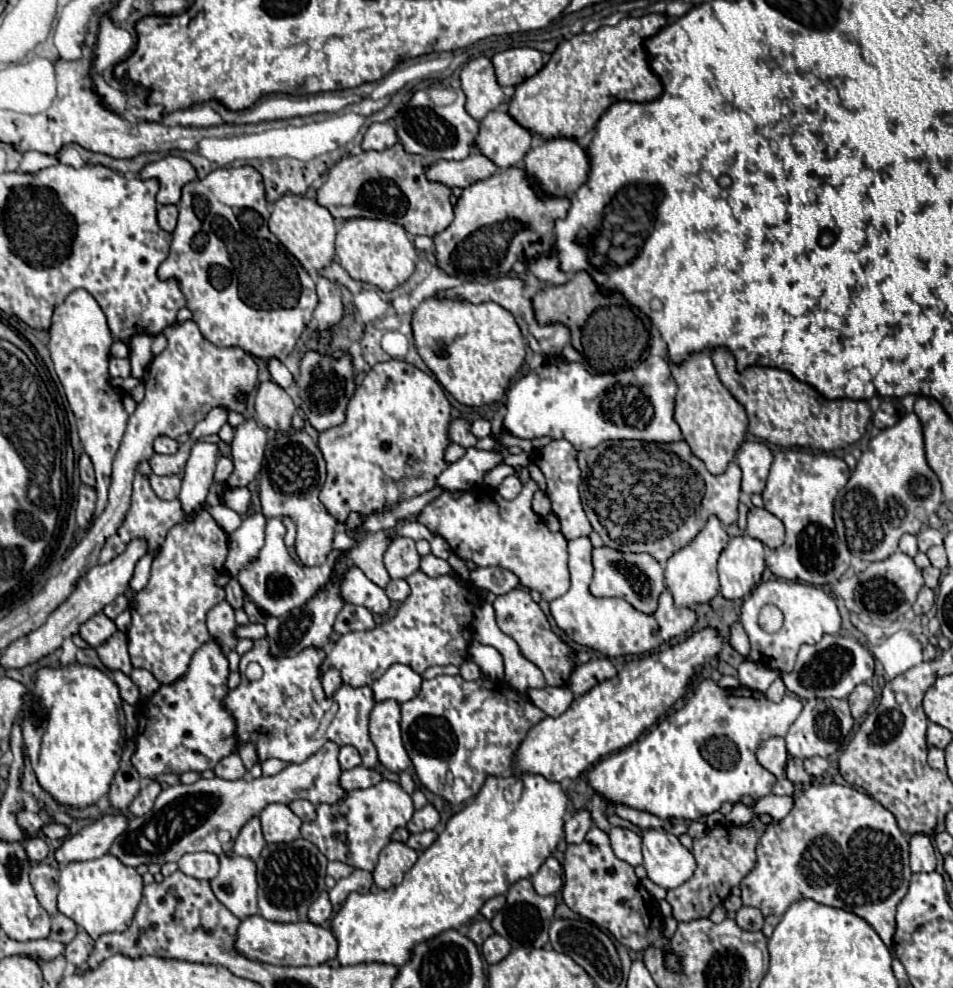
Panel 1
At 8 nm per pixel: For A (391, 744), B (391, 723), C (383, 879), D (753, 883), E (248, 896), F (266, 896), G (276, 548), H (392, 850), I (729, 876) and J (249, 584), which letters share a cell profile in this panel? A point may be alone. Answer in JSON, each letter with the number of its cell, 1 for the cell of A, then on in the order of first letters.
{"A":1,"B":1,"C":2,"D":3,"E":4,"F":5,"G":6,"H":2,"I":7,"J":6}

